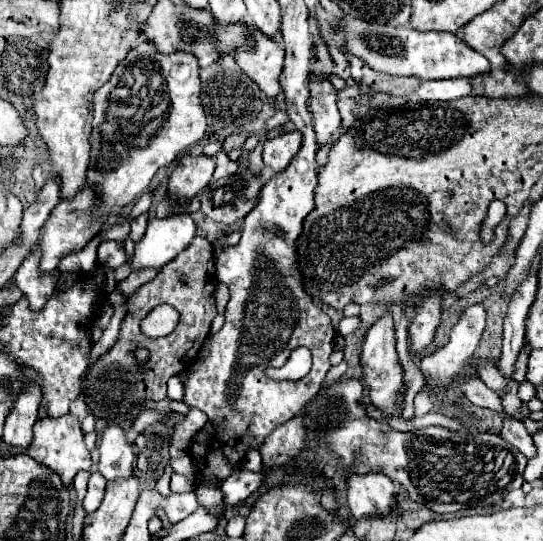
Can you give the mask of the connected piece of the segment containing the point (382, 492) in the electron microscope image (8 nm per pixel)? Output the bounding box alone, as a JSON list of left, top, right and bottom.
[347,470,397,518]

